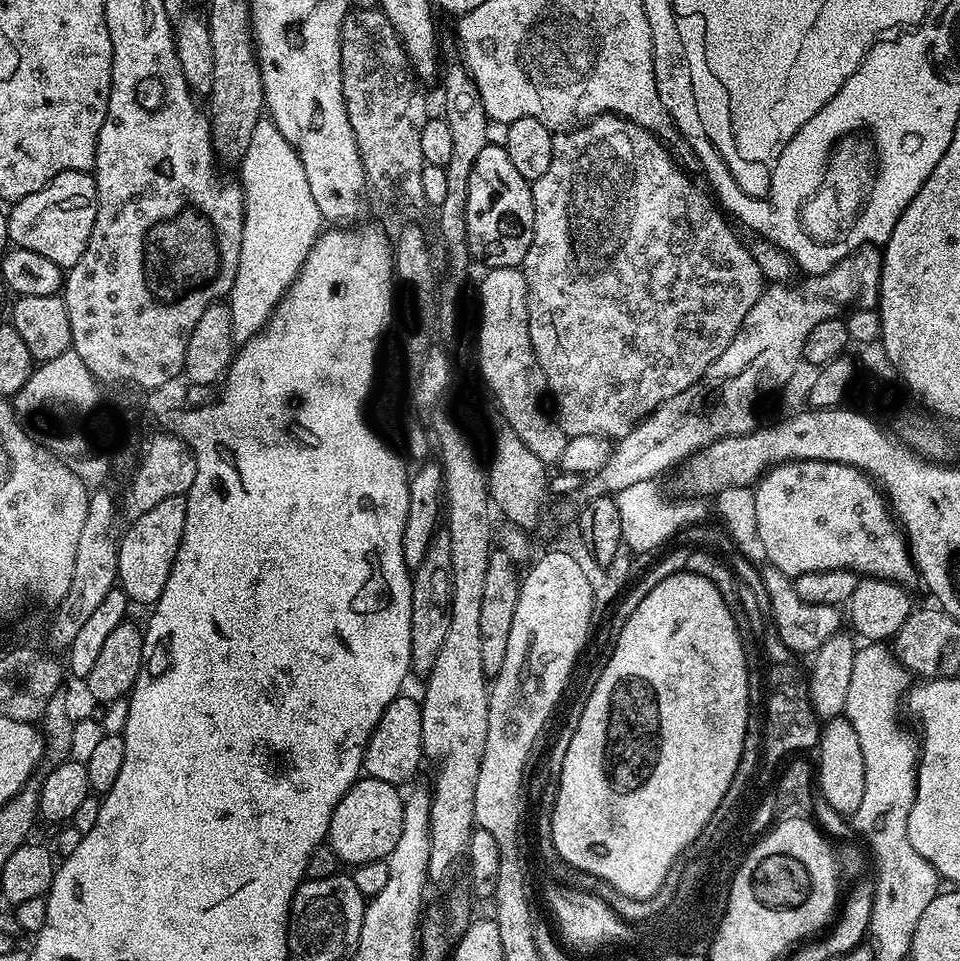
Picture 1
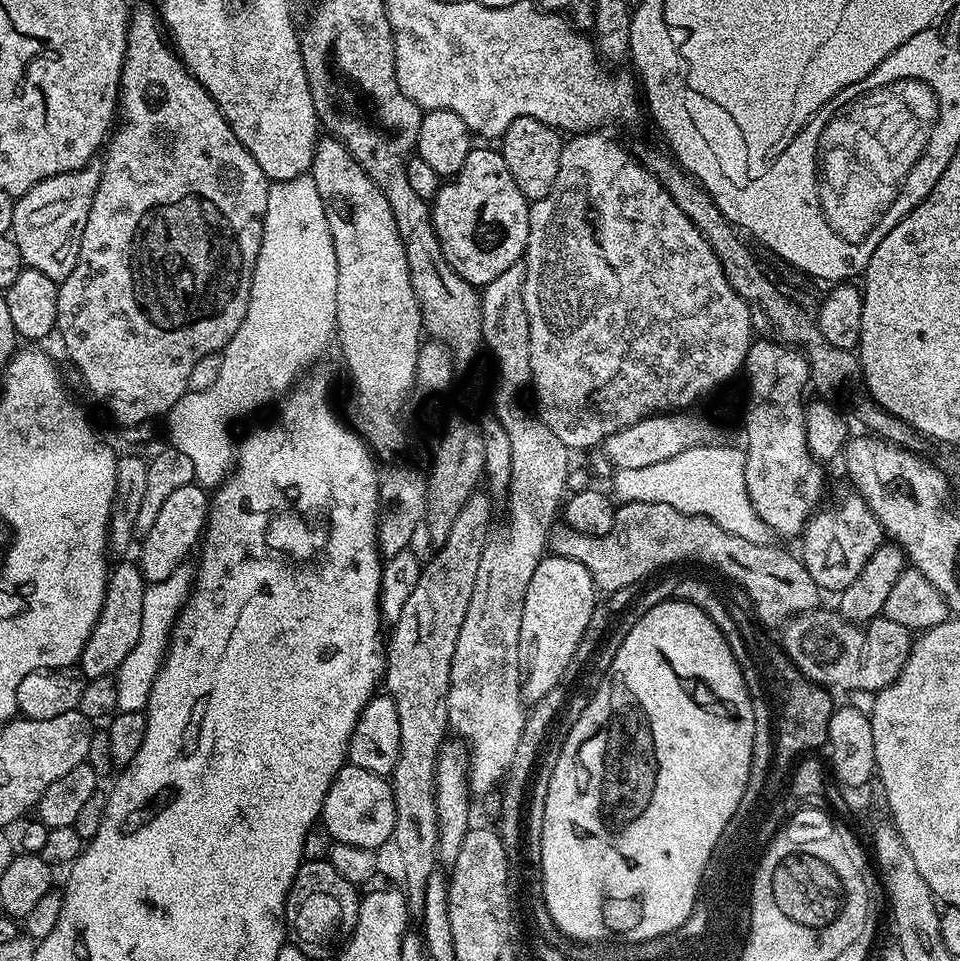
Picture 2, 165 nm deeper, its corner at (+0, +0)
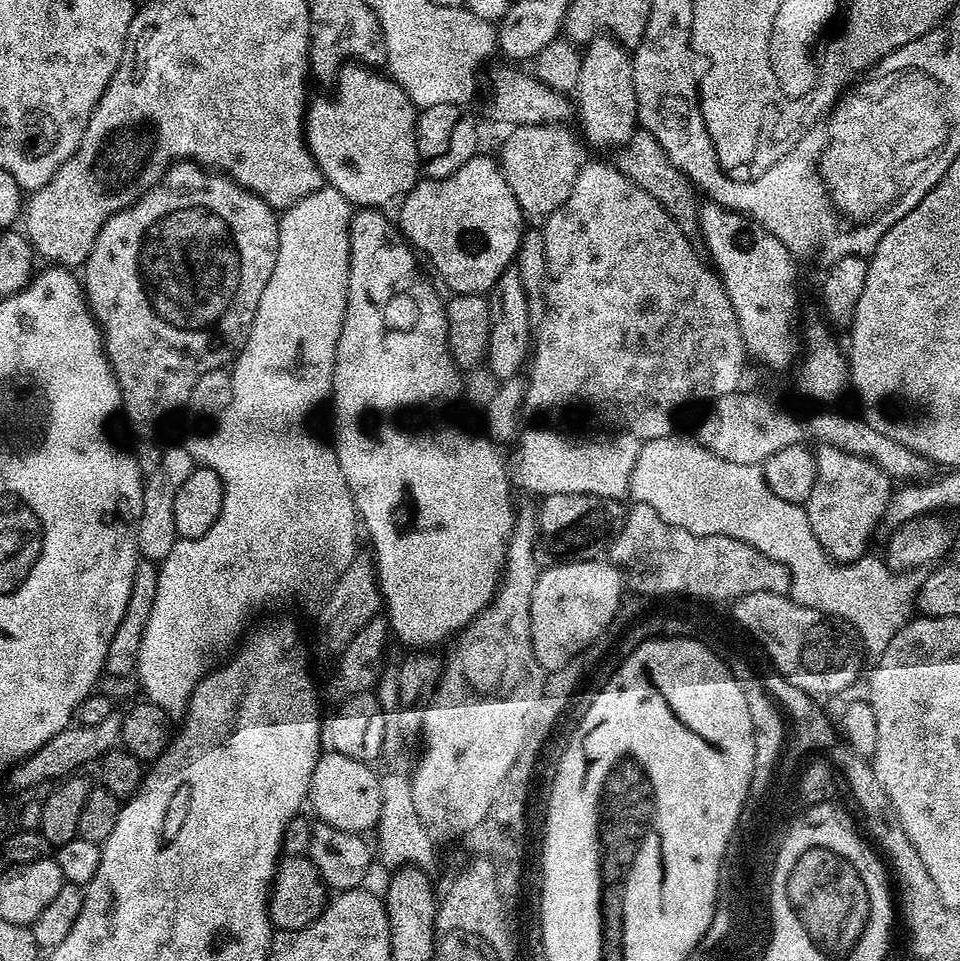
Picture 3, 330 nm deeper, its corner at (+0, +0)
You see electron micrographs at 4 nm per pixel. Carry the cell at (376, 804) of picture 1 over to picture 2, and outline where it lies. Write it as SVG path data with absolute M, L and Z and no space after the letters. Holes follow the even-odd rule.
M348 764L336 775L336 780L326 794L322 823L326 830L330 830L335 843L380 850L384 843L387 845L391 841L394 830L394 794L391 783L370 770Z

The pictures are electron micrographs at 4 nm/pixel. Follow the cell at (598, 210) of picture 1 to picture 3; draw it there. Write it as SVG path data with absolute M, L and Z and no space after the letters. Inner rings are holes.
M581 163L578 178L574 178L574 190L570 190L570 198L566 198L566 202L558 210L554 210L543 221L542 231L544 234L544 245L546 246L546 283L544 285L544 311L545 315L538 321L540 328L536 332L536 344L534 340L534 351L530 356L530 368L532 364L532 373L526 376L526 404L527 407L537 408L540 412L545 412L548 416L557 416L560 420L585 420L588 424L601 424L604 430L630 430L632 435L638 437L641 442L645 440L663 440L669 435L668 432L672 428L672 423L676 420L676 411L684 408L687 404L692 404L695 400L705 400L711 402L717 400L722 394L730 394L737 391L741 387L740 379L744 376L744 360L746 361L746 353L744 343L742 342L742 334L738 330L738 318L734 318L734 306L730 306L730 298L726 294L724 284L720 281L719 275L707 263L700 261L700 256L696 253L697 249L686 238L686 234L682 234L682 230L678 230L678 226L674 222L674 218L670 218L670 214L666 214L666 210L660 203L650 194L646 194L646 190L642 190L642 186L638 186L630 178L626 178L611 163L608 164L588 164Z

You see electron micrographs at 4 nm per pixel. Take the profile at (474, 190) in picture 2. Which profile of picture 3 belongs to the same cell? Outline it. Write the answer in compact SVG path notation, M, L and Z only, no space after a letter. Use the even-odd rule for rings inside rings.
M477 154L454 174L441 180L421 179L403 197L398 227L405 240L421 257L436 267L439 283L449 288L449 293L474 295L487 294L507 268L513 267L520 240L526 231L526 217L514 198L514 190L504 177L504 171L495 159Z

